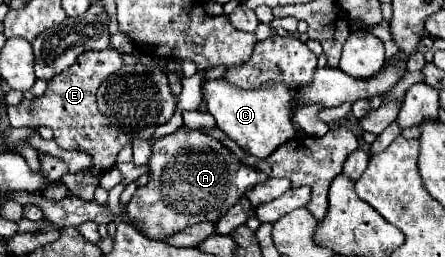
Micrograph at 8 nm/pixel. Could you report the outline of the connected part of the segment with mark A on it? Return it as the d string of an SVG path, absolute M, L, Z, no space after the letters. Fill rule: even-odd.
M180 128L156 140L150 156L150 182L138 188L126 204L128 216L140 232L154 240L168 238L198 222L216 222L242 198L242 190L236 186L238 168L238 158L218 140L200 130Z

